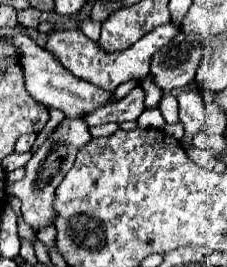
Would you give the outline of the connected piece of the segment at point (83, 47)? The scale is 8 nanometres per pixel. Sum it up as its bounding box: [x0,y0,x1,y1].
[45,24,179,90]

